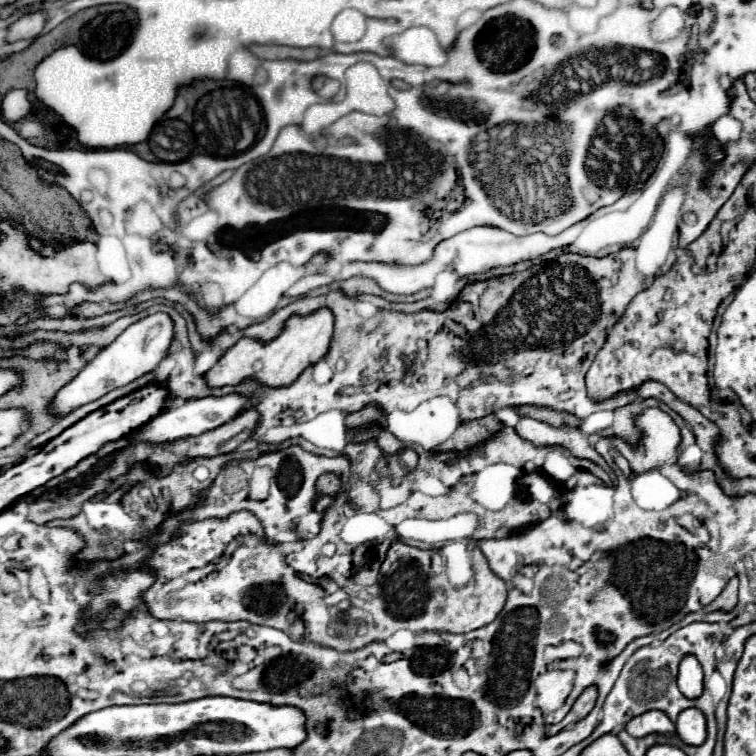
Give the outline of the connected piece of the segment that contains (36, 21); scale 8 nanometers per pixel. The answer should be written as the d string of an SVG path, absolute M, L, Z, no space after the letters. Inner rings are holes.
M31 12L21 16L15 24L7 28L5 42L17 42L23 38L37 38L45 26L45 14L43 12Z

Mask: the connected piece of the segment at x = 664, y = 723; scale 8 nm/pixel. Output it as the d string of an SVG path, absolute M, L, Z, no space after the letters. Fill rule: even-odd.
M643 712L639 716L635 716L633 720L629 720L629 724L625 726L625 730L635 736L635 738L641 738L641 736L647 736L647 734L653 734L653 732L661 732L661 734L673 734L675 732L675 726L673 722L665 716L665 712Z

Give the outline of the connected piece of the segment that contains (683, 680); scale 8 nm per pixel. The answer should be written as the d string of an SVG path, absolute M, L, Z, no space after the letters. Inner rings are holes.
M693 654L683 656L679 664L679 678L677 678L679 690L687 698L699 698L703 692L703 670L699 660Z

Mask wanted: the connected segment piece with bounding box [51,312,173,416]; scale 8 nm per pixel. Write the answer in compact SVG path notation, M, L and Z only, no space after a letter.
M165 312L145 316L143 320L131 324L109 346L99 350L99 354L93 360L89 360L87 366L69 384L65 384L57 392L57 396L53 400L53 406L51 406L53 412L59 414L59 416L65 416L65 414L69 414L71 410L75 410L79 406L83 406L87 402L93 402L93 400L105 396L107 392L137 380L143 374L149 374L167 356L171 342L173 342L173 320Z

